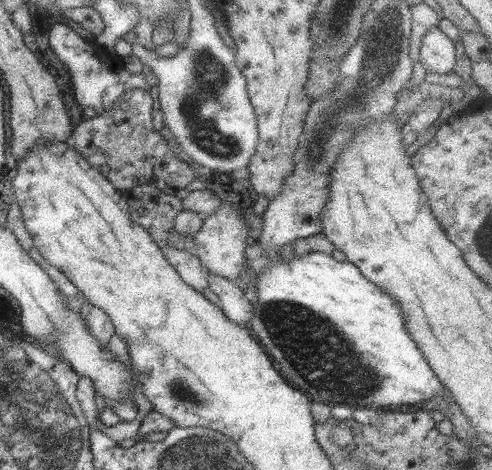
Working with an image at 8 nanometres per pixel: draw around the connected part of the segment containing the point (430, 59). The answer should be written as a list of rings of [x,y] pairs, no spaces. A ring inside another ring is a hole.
[[[439,27],[428,29],[421,39],[420,61],[427,72],[449,74],[456,68],[455,43]]]

